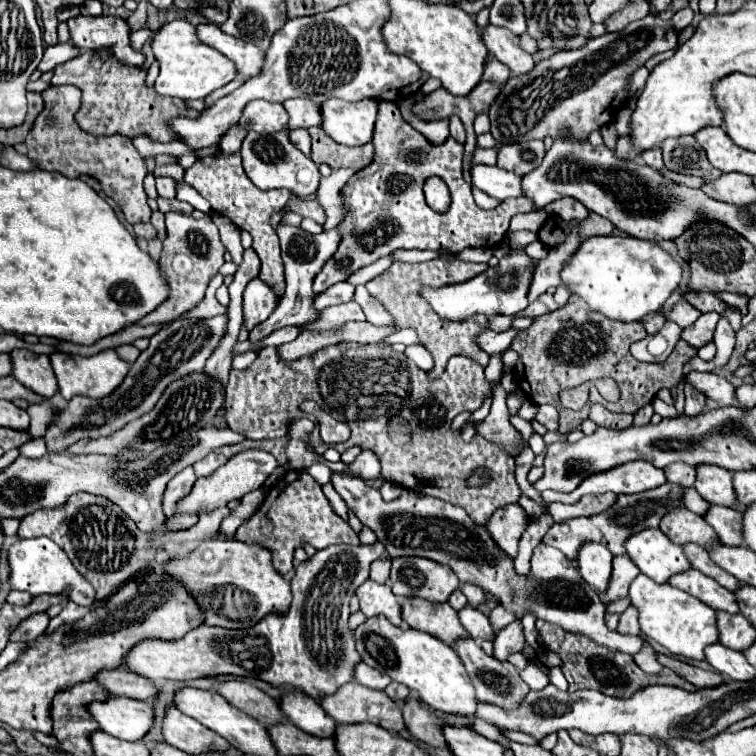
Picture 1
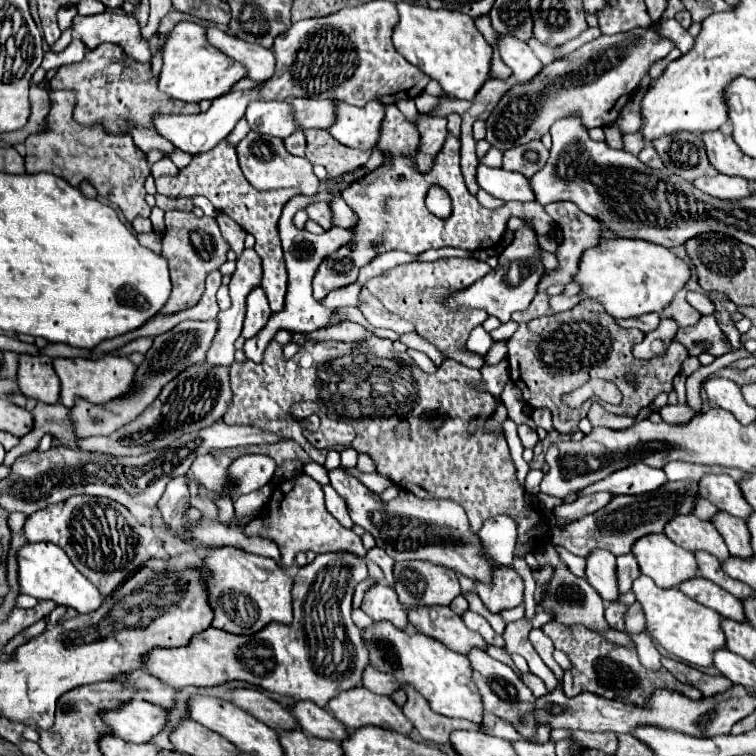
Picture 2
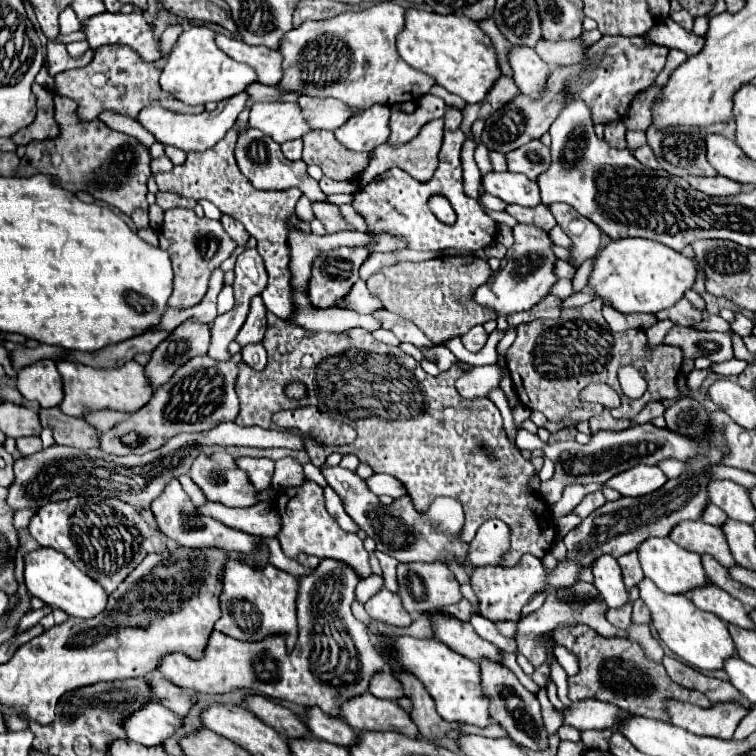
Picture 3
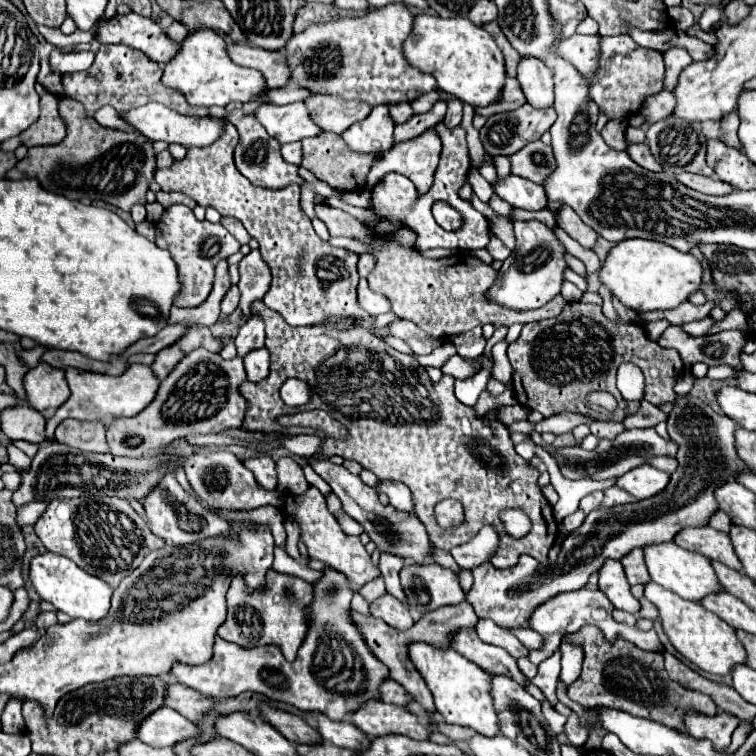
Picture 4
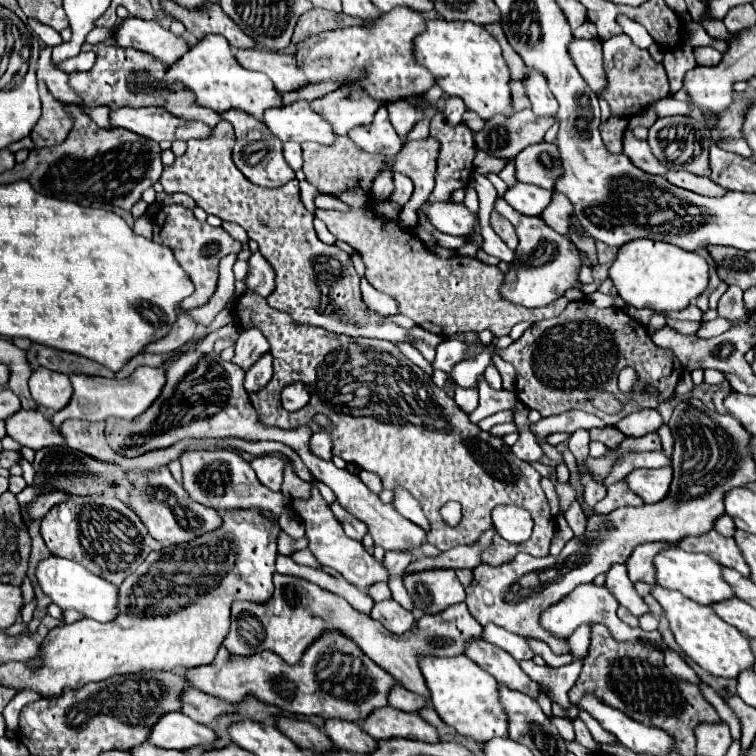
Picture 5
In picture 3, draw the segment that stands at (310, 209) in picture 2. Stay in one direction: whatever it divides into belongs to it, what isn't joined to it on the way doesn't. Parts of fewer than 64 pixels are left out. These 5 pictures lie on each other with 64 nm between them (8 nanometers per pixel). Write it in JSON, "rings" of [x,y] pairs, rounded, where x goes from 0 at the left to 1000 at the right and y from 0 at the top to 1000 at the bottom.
{"rings":[[[415,267],[413,278],[415,278],[417,288],[426,294],[434,310],[452,307],[452,304],[468,304],[463,296],[458,296],[458,291],[454,290],[452,280],[450,280],[450,275],[444,270]]]}

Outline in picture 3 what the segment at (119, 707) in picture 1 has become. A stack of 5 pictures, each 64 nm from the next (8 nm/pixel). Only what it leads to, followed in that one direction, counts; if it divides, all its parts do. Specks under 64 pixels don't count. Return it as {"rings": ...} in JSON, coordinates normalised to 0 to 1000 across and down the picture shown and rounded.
{"rings":[[[201,929],[193,937],[185,937],[180,947],[172,947],[164,955],[164,966],[172,979],[190,987],[214,987],[235,963],[241,963],[241,950],[222,939],[220,934]]]}

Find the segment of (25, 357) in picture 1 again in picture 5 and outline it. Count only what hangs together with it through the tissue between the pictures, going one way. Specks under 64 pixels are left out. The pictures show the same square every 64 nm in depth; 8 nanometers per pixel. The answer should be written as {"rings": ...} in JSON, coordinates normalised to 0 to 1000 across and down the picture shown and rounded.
{"rings":[[[50,487],[40,497],[40,519],[50,537],[82,542],[95,526],[93,500],[61,487]]]}

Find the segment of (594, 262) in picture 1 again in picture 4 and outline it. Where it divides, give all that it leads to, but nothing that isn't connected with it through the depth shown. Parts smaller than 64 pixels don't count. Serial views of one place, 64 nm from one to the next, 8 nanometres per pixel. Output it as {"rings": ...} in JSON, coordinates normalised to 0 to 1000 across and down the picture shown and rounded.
{"rings":[[[836,315],[815,323],[794,357],[796,376],[836,410],[881,410],[894,407],[913,389],[926,384],[929,376],[929,349],[907,333],[899,333],[878,320],[862,320],[849,315]]]}

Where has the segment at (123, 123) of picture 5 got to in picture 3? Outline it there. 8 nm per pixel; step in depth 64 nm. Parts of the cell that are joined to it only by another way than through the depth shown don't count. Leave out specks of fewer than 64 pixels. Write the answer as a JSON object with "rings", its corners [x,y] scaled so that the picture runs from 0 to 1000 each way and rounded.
{"rings":[[[317,124],[317,127],[310,127],[307,132],[294,132],[283,148],[267,148],[267,151],[257,151],[257,153],[233,151],[209,138],[201,138],[201,140],[188,143],[180,159],[214,190],[228,190],[243,201],[251,201],[251,198],[270,201],[270,198],[280,196],[288,185],[294,185],[296,177],[302,175],[302,169],[310,167],[315,151],[325,140],[325,132],[328,132],[328,124]]]}

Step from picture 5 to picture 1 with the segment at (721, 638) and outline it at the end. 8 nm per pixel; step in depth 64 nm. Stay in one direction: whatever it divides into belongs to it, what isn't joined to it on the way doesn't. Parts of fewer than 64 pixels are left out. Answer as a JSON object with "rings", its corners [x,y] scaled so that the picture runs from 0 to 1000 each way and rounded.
{"rings":[[[844,759],[833,772],[833,791],[836,802],[841,802],[847,810],[849,839],[876,852],[886,865],[907,868],[913,873],[931,873],[931,857],[950,849],[947,810],[913,786],[886,772],[868,772],[857,762]]]}

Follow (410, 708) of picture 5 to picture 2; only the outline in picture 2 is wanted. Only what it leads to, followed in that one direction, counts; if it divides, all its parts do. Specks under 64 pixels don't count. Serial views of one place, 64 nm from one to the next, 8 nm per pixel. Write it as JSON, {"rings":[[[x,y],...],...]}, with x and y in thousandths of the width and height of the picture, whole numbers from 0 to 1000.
{"rings":[[[492,881],[481,886],[481,907],[495,918],[508,918],[508,921],[516,921],[532,910],[521,894],[508,892]]]}

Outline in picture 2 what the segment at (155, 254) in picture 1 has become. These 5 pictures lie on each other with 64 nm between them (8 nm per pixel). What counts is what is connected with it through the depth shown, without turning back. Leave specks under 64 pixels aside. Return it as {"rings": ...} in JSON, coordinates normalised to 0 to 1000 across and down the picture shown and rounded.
{"rings":[[[196,307],[196,310],[180,310],[183,312],[183,320],[193,328],[198,328],[201,333],[212,336],[212,310],[206,307]]]}

